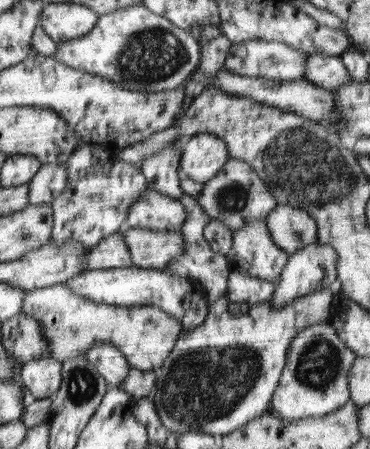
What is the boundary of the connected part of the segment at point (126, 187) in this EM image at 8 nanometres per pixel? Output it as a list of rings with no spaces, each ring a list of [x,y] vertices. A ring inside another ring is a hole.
[[[81,143],[65,165],[68,173],[67,187],[50,204],[55,222],[50,241],[56,242],[58,246],[73,240],[77,244],[91,247],[105,236],[120,232],[130,207],[149,187],[138,167],[120,161],[118,156],[98,145]]]

